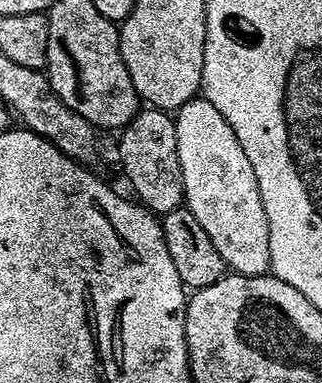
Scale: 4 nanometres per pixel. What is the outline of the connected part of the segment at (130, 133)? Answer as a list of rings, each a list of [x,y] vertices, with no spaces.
[[[144,107],[118,136],[119,164],[136,192],[138,203],[156,214],[184,207],[181,162],[177,162],[177,130],[172,113],[161,108]]]

